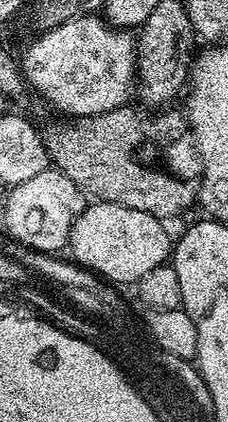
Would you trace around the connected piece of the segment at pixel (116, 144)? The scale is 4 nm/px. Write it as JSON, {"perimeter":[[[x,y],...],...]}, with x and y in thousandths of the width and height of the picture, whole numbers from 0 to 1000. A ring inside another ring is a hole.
{"perimeter":[[[482,263],[408,277],[281,282],[268,296],[228,296],[211,308],[197,303],[184,322],[215,384],[390,469],[461,476],[474,467],[526,467],[535,491],[640,500],[640,509],[706,519],[785,517],[864,483],[868,467],[842,460],[825,438],[789,438],[789,429],[754,429],[754,419],[684,419],[684,410],[632,410],[632,400],[596,400],[596,382],[579,382],[579,353],[596,353],[596,296],[579,296],[579,268]],[[491,448],[561,448],[561,457],[491,457]]]}

